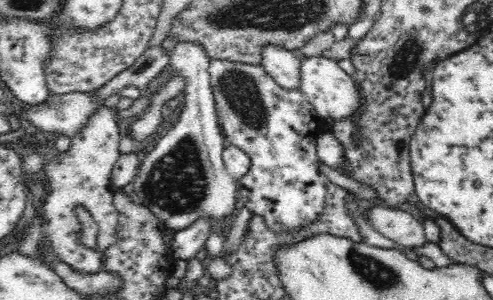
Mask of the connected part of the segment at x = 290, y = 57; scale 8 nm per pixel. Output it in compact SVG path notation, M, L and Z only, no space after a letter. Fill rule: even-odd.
M272 43L261 47L261 66L279 86L288 91L299 91L299 56L296 51L288 50Z

